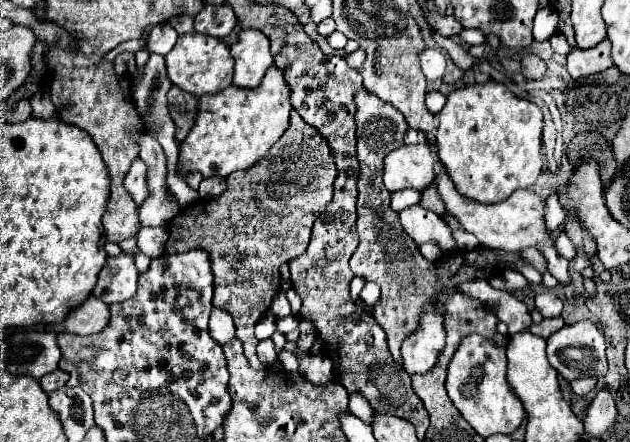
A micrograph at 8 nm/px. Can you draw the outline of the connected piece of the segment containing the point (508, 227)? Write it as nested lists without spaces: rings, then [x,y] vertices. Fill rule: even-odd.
[[[442,167],[442,171],[436,175],[436,189],[438,195],[442,197],[446,211],[452,213],[460,227],[474,233],[480,241],[482,247],[490,247],[490,249],[502,249],[506,253],[518,253],[524,251],[528,247],[538,247],[542,251],[542,255],[548,261],[548,271],[560,281],[560,285],[570,285],[570,273],[568,273],[568,259],[560,257],[554,249],[554,241],[546,235],[546,223],[544,223],[544,205],[542,205],[542,197],[522,189],[522,191],[514,191],[508,199],[494,203],[494,205],[484,205],[484,203],[476,203],[472,199],[464,199],[454,183],[450,181],[450,175],[446,173],[446,169]]]

